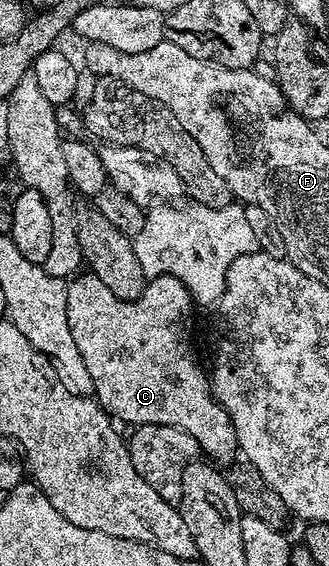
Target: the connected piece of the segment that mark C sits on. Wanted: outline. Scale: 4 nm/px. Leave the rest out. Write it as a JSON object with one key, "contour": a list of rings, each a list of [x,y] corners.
{"contour":[[[75,275],[66,286],[68,330],[72,330],[72,339],[76,342],[76,350],[80,350],[80,358],[84,358],[84,366],[88,366],[88,374],[92,374],[93,395],[98,405],[106,410],[107,416],[118,422],[123,420],[129,426],[163,424],[184,430],[196,438],[199,449],[205,455],[207,452],[215,465],[233,465],[240,449],[228,414],[214,410],[210,420],[205,420],[210,404],[212,408],[212,389],[207,373],[198,369],[198,360],[190,345],[192,301],[189,290],[175,277],[157,276],[147,283],[142,296],[135,301],[121,301],[96,276],[82,275]]]}

